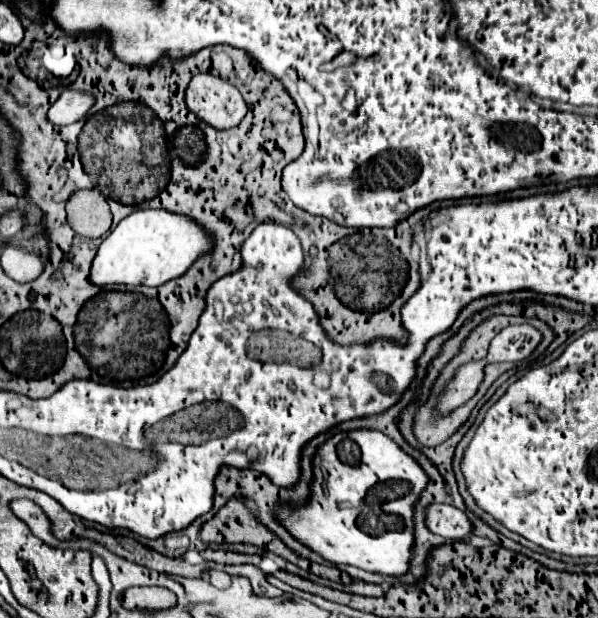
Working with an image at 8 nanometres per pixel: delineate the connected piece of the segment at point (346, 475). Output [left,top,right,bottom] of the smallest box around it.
[276,430,428,576]

